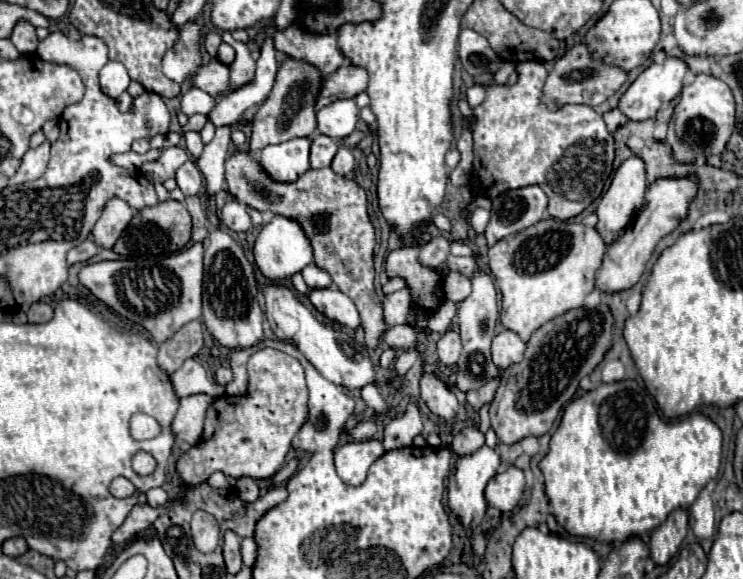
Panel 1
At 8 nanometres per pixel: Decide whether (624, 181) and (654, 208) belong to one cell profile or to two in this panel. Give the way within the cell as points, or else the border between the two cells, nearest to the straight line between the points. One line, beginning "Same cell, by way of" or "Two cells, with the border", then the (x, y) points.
Two cells, with the border (607, 245), (613, 244), (620, 238), (621, 233), (631, 224), (631, 221), (644, 207), (644, 198), (648, 185)

